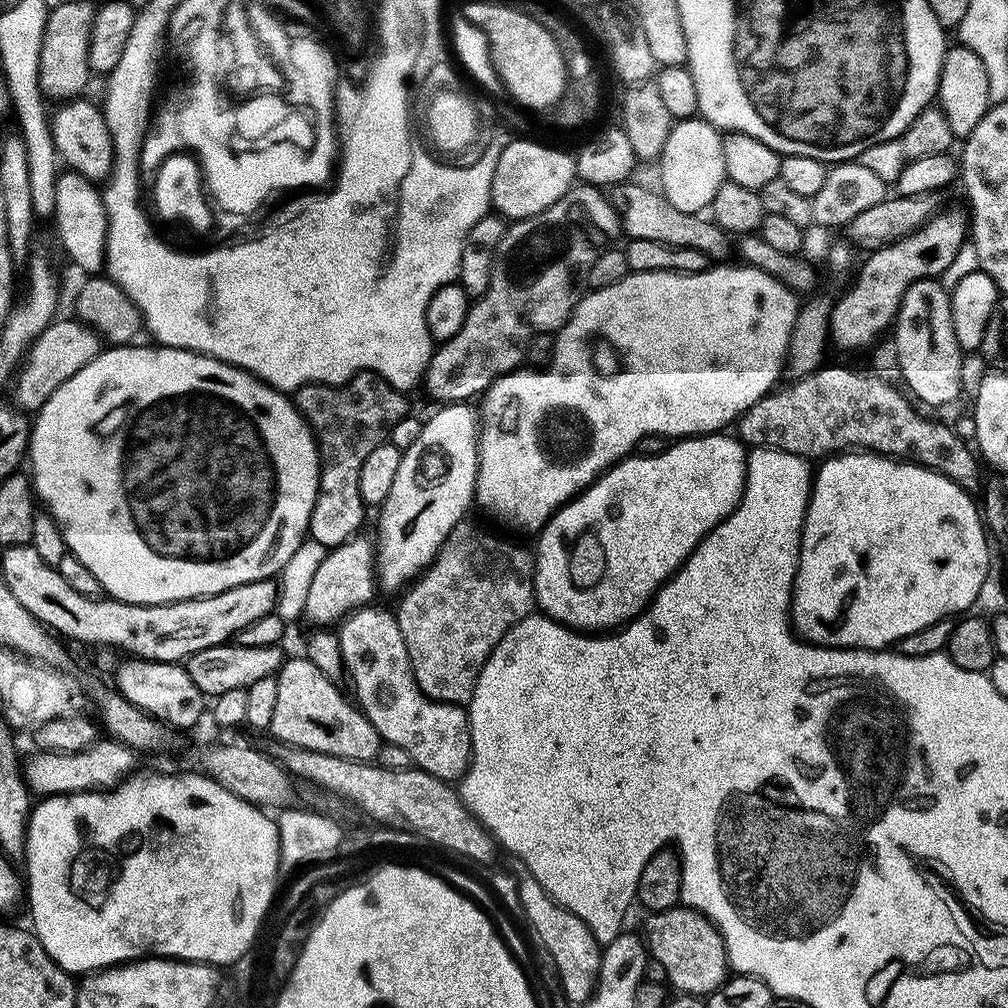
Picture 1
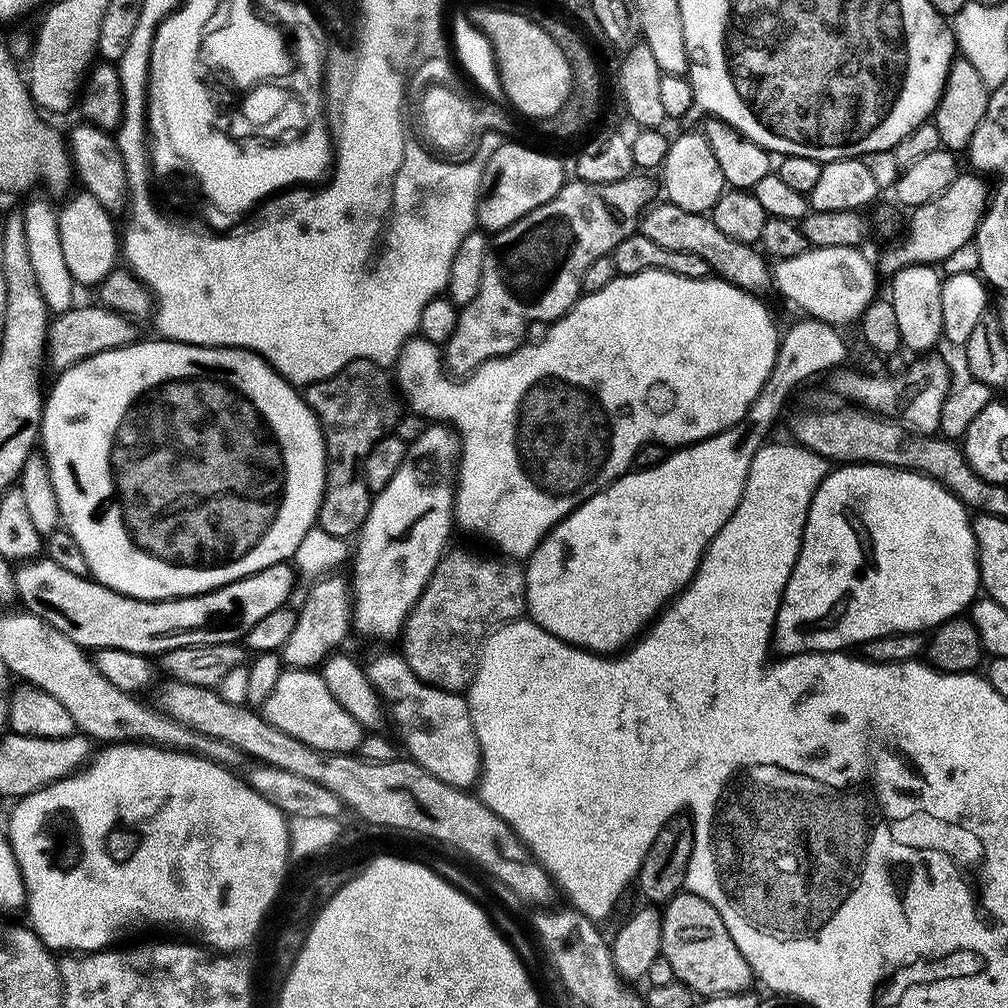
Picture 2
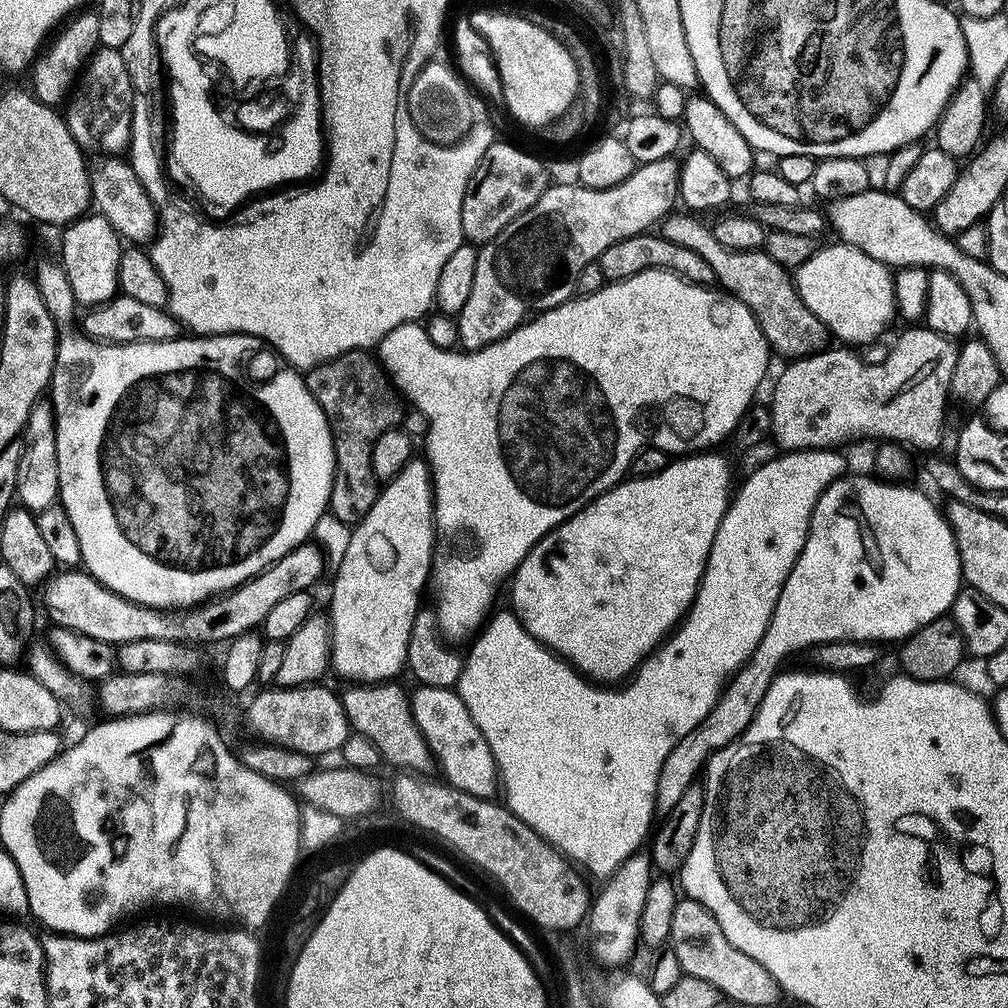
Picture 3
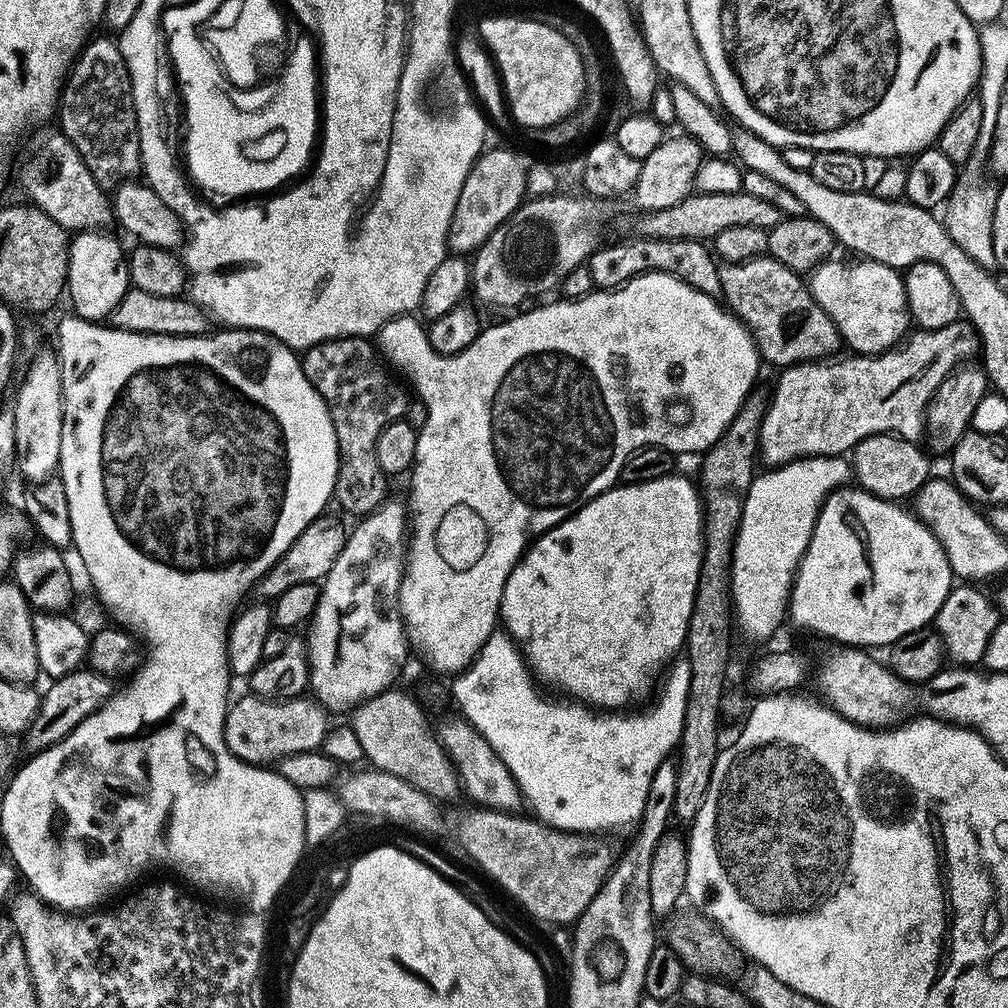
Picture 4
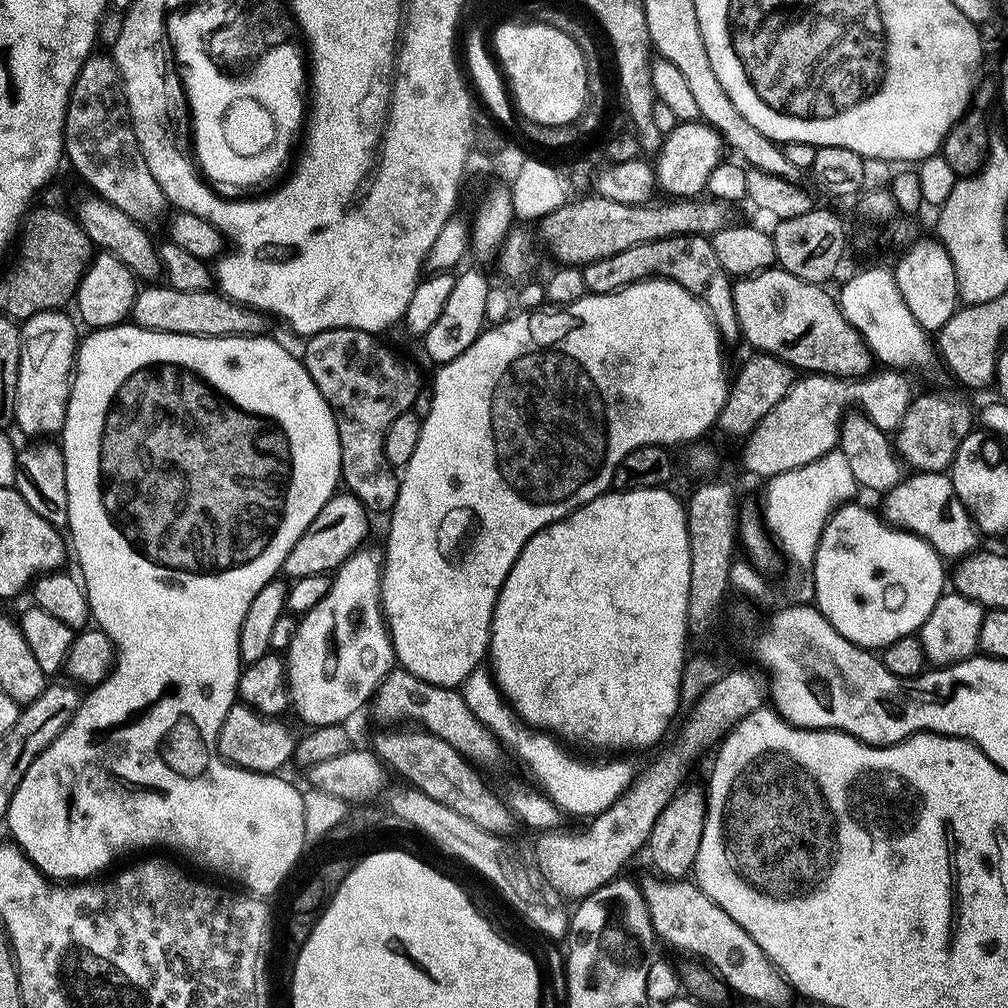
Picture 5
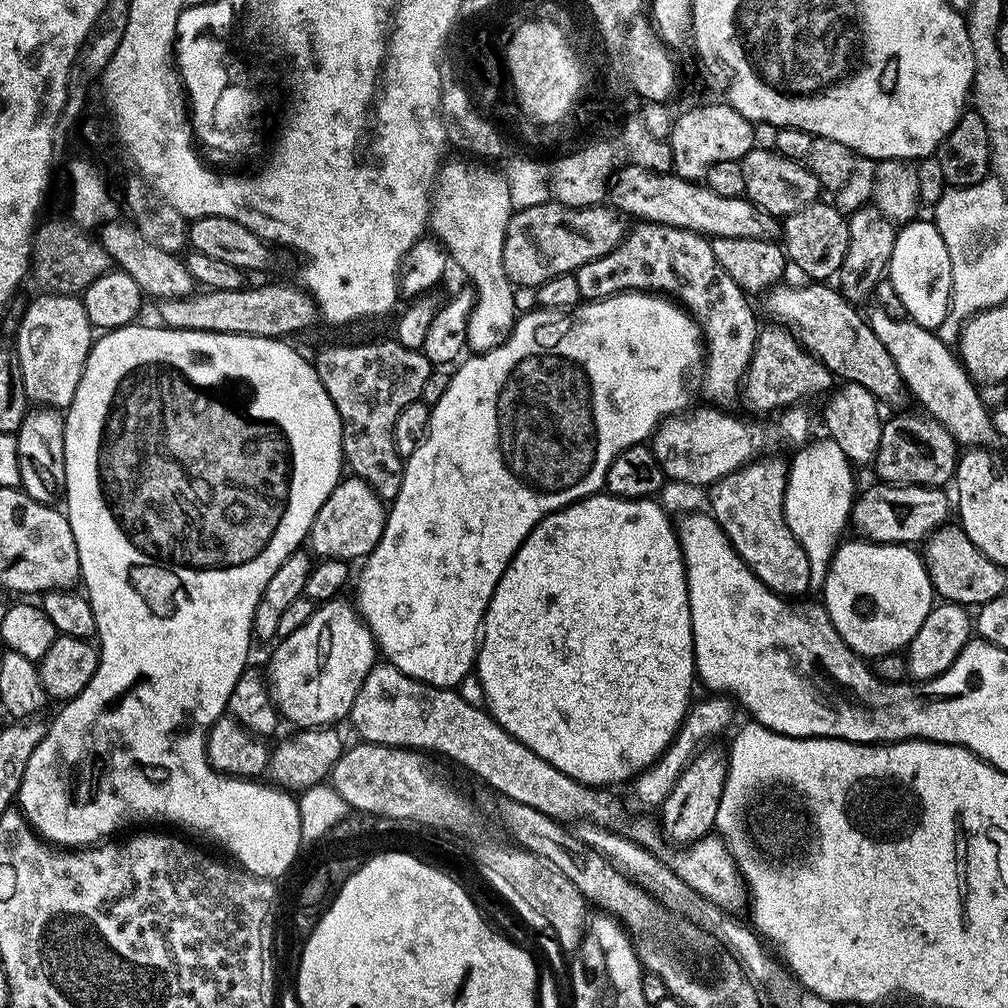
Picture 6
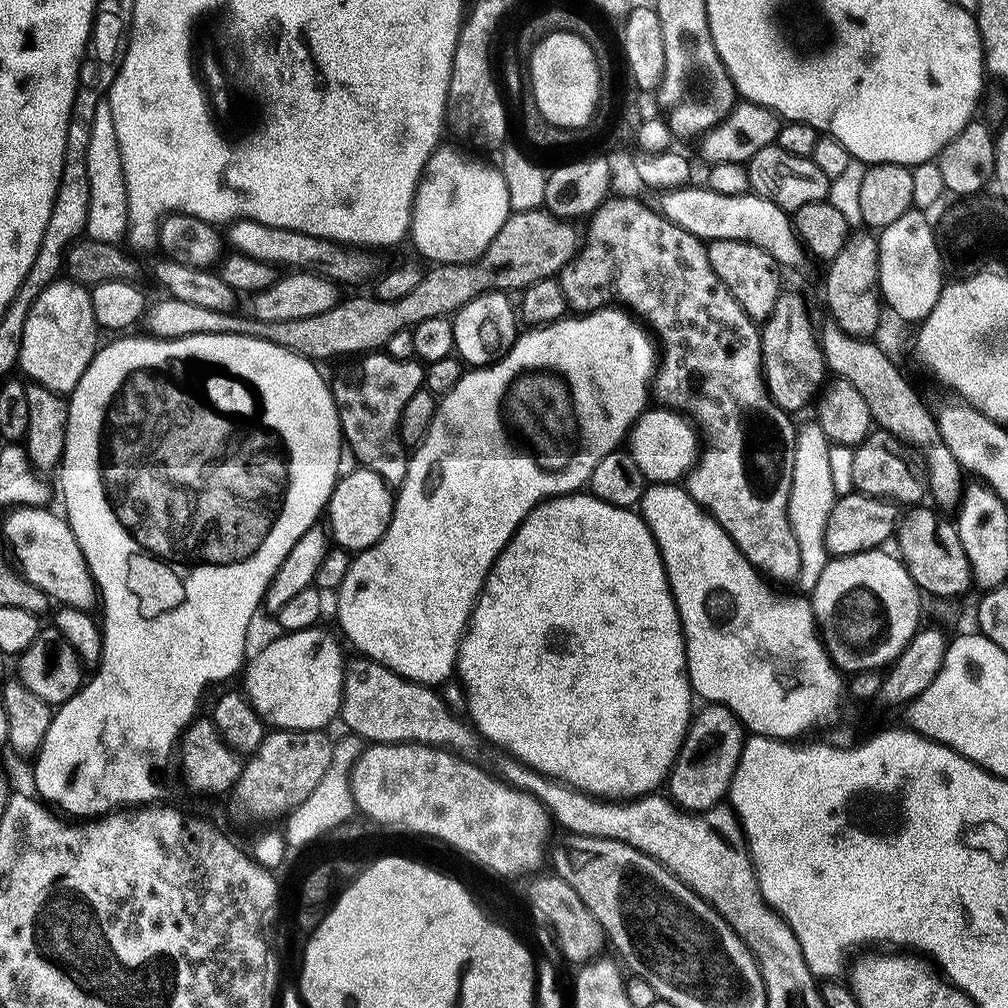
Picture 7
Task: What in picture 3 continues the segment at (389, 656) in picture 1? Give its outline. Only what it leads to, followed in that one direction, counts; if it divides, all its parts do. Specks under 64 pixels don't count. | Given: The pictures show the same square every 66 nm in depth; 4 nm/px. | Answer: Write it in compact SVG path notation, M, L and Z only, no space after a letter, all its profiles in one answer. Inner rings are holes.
M423 686L417 687L417 689L417 692L411 693L410 696L412 713L416 719L418 730L422 730L422 734L430 746L432 757L435 758L439 771L444 771L443 779L453 788L473 795L474 798L495 801L502 788L496 756L492 753L490 742L486 738L486 734L482 734L478 722L474 722L474 718L470 718L470 710L466 710L466 702L461 698L459 691L451 688L425 688Z

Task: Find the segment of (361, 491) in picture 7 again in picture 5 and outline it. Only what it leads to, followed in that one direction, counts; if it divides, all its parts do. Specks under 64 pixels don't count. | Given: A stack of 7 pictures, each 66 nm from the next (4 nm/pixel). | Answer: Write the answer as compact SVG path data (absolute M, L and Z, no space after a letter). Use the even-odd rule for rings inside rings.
M337 494L332 501L314 518L310 530L302 534L298 546L290 550L290 558L286 558L283 575L295 582L311 576L327 576L339 572L344 563L355 556L361 548L369 543L368 531L371 530L370 513L367 508L350 494Z

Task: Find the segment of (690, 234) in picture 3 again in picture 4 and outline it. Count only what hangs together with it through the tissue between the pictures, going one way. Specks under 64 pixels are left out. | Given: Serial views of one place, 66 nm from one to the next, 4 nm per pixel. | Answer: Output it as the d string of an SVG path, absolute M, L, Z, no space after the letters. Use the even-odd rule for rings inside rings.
M765 254L741 264L721 263L720 277L727 307L747 326L765 365L787 370L801 364L824 362L839 353L836 351L842 348L842 341L838 326L816 304L809 285L800 281L801 273L791 272L782 262Z

